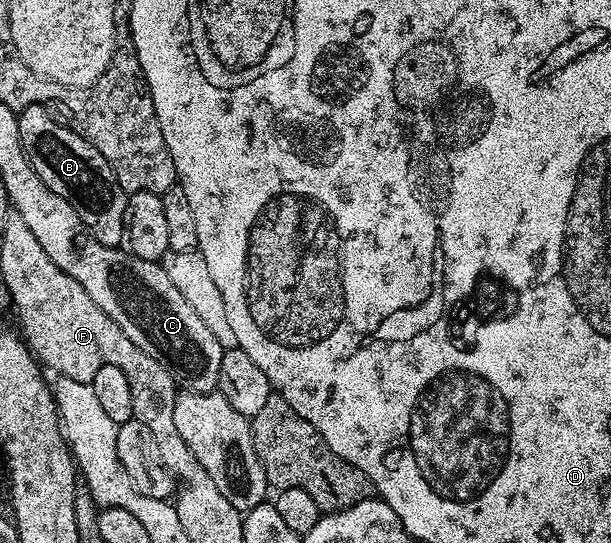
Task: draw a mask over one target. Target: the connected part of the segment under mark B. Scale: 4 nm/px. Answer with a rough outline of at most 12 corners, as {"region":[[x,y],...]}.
{"region":[[45,107],[19,111],[20,144],[50,192],[103,246],[126,238],[112,166]]}

